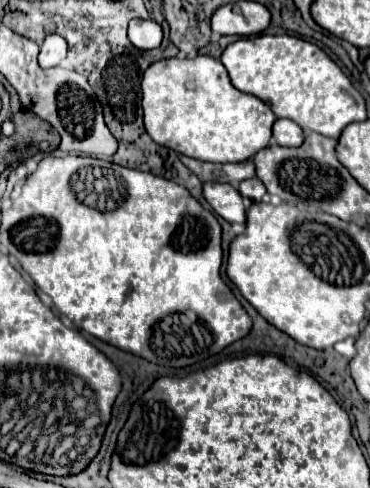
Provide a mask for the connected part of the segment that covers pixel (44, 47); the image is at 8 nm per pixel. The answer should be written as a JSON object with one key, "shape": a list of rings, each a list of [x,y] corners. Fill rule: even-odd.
{"shape":[[[48,35],[44,39],[44,43],[40,45],[40,55],[38,55],[38,63],[42,69],[50,69],[50,67],[58,67],[62,63],[62,59],[66,57],[66,41],[60,35]]]}

